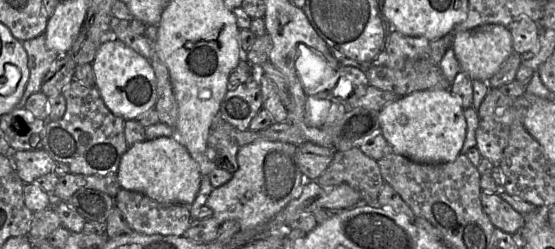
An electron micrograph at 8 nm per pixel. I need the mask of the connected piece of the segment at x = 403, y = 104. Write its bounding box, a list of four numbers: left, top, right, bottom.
[378,89,466,163]

